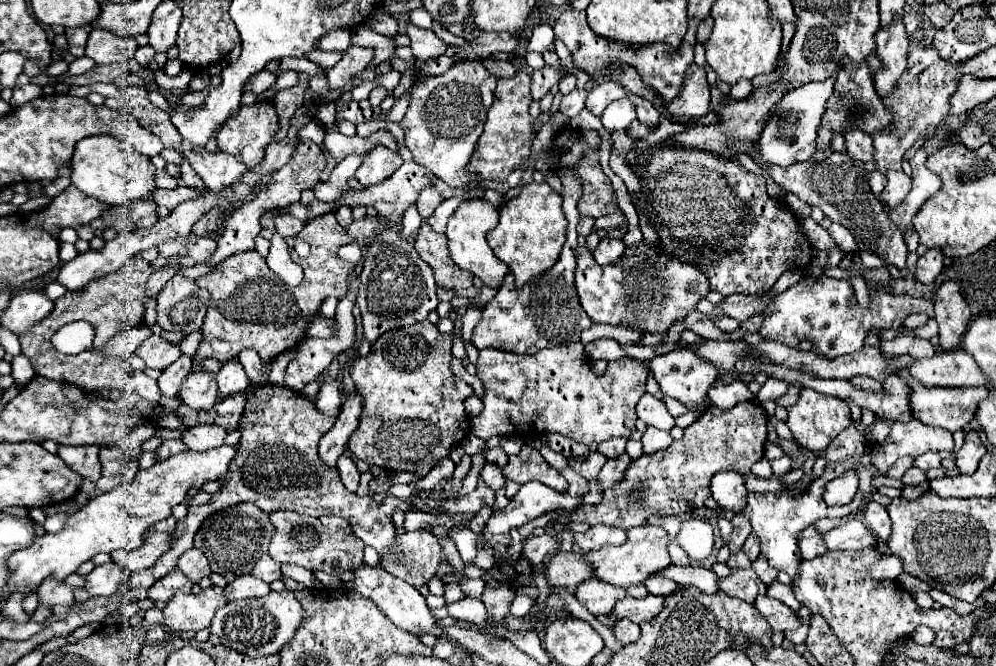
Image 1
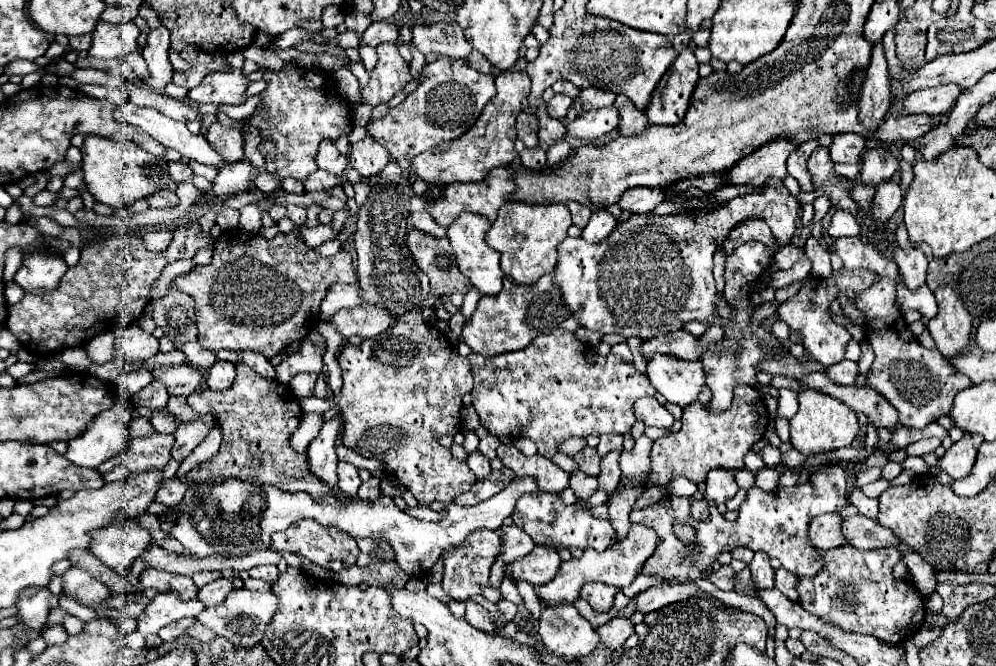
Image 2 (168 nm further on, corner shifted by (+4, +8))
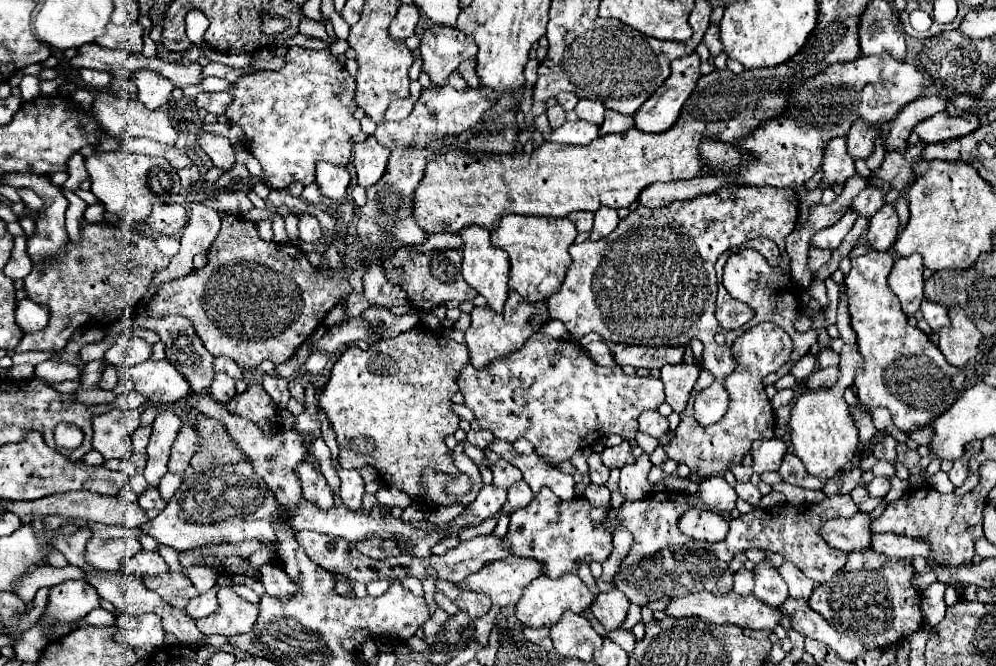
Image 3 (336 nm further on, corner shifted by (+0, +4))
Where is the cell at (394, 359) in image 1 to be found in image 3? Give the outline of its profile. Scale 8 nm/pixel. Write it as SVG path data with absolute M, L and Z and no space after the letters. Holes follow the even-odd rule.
M422 327L400 333L396 339L372 343L366 351L358 345L348 347L334 363L332 377L320 395L320 407L326 411L340 445L340 467L360 469L372 465L380 473L384 485L404 491L414 501L428 501L422 485L422 471L456 471L444 437L454 435L460 427L460 417L452 411L452 395L460 391L456 375L460 375L460 369L468 361L470 355L466 345L432 331L426 333Z

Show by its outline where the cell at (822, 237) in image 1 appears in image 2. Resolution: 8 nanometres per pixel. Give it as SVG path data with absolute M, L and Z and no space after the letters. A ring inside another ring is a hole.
M840 237L834 241L836 255L842 259L844 269L866 269L878 275L878 281L866 291L856 295L856 309L866 315L864 333L866 341L874 349L874 363L866 379L866 387L878 391L898 411L898 425L910 429L924 429L928 423L950 413L952 401L958 391L972 385L972 381L956 371L938 349L924 349L910 333L902 311L896 307L896 283L898 267L892 259L886 259L876 247L862 245L860 237Z

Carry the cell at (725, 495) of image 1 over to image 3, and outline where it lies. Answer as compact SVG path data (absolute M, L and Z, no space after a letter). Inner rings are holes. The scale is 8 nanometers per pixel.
M722 475L708 477L700 483L700 497L708 507L718 511L732 511L738 501L734 487L730 487Z

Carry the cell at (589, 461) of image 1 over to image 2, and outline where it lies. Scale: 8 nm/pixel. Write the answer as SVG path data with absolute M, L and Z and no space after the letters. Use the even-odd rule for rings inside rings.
M588 445L574 455L574 461L580 465L580 471L584 471L586 475L596 477L600 473L600 461L602 461L602 457L598 455L596 449L592 449Z

